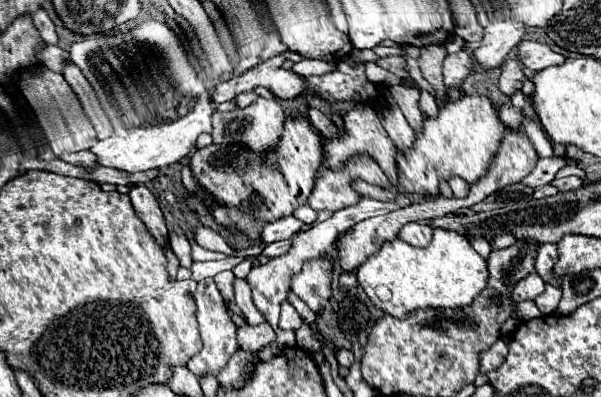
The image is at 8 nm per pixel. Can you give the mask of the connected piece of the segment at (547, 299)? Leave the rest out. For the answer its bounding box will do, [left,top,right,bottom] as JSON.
[534,284,562,316]

